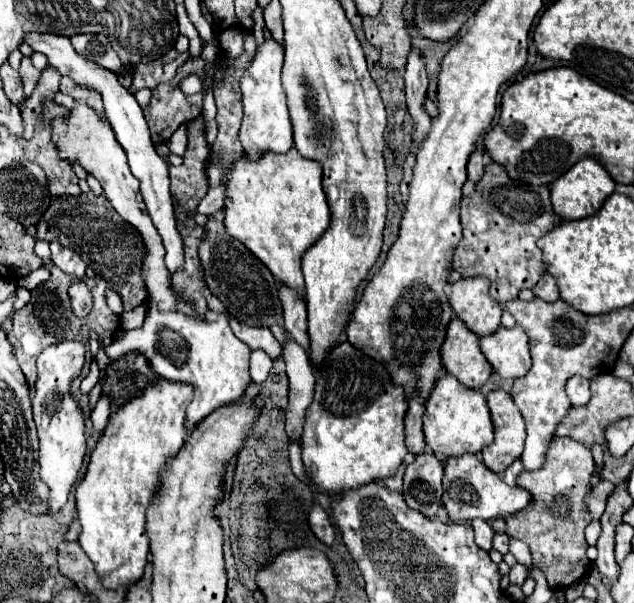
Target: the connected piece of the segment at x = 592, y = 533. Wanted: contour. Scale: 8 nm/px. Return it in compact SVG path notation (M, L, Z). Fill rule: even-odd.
M591 520L589 528L585 528L585 538L587 538L589 546L595 546L597 544L595 540L599 540L599 536L601 536L601 524L599 524L599 520Z

